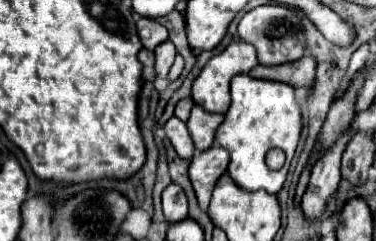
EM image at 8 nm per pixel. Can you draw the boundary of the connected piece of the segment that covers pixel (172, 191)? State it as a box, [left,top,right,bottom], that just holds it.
[163,184,187,224]

